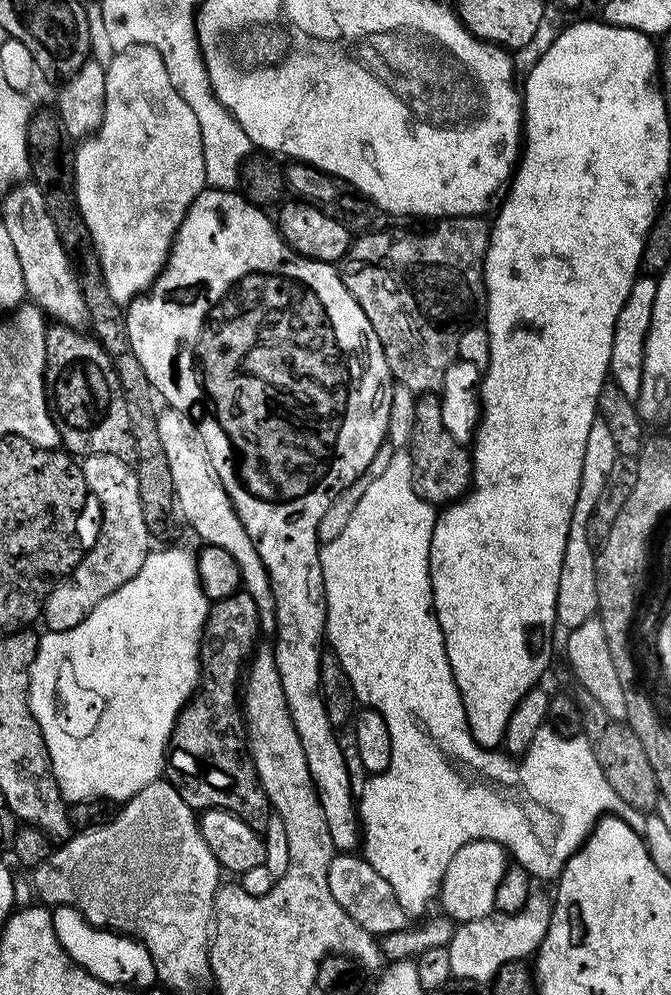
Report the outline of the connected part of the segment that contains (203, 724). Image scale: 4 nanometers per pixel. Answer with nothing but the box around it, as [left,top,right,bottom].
[166,591,270,829]

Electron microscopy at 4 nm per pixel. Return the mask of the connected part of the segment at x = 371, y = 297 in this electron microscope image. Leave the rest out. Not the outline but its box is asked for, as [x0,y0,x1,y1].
[338,215,490,394]

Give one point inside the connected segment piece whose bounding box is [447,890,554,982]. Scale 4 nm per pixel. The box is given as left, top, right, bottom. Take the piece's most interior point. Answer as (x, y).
(479, 948)

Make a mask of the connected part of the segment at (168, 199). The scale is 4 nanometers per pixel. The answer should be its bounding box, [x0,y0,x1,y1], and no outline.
[70,44,206,306]

